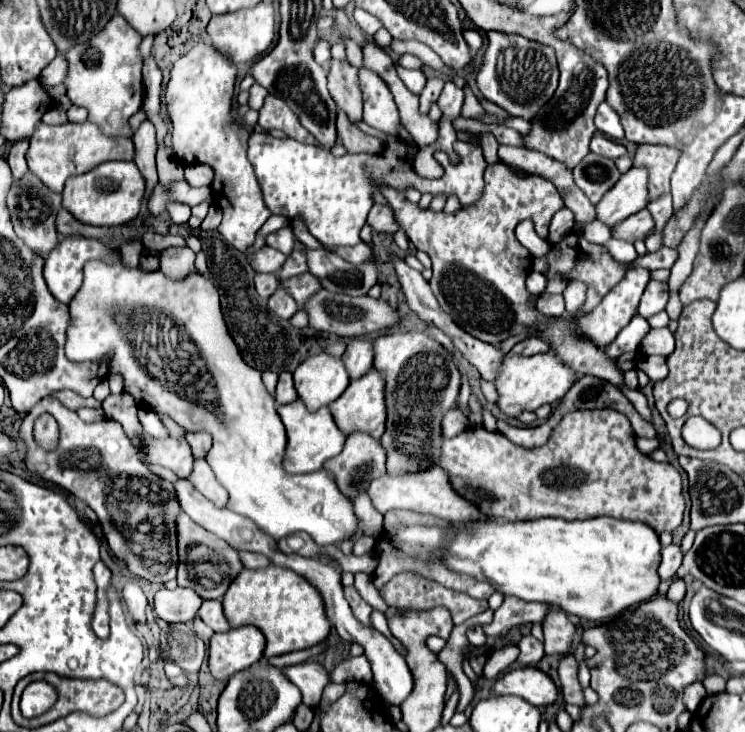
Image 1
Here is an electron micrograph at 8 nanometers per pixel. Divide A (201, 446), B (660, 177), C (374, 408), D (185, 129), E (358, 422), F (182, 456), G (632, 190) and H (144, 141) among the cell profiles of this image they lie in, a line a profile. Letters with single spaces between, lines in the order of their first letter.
A
B
C E
D
F
G
H

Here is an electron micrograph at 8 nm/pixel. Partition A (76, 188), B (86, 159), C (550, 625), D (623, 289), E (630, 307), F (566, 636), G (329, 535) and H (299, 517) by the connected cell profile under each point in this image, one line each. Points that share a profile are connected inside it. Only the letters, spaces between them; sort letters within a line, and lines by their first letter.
A
B
C F
D E
G H

